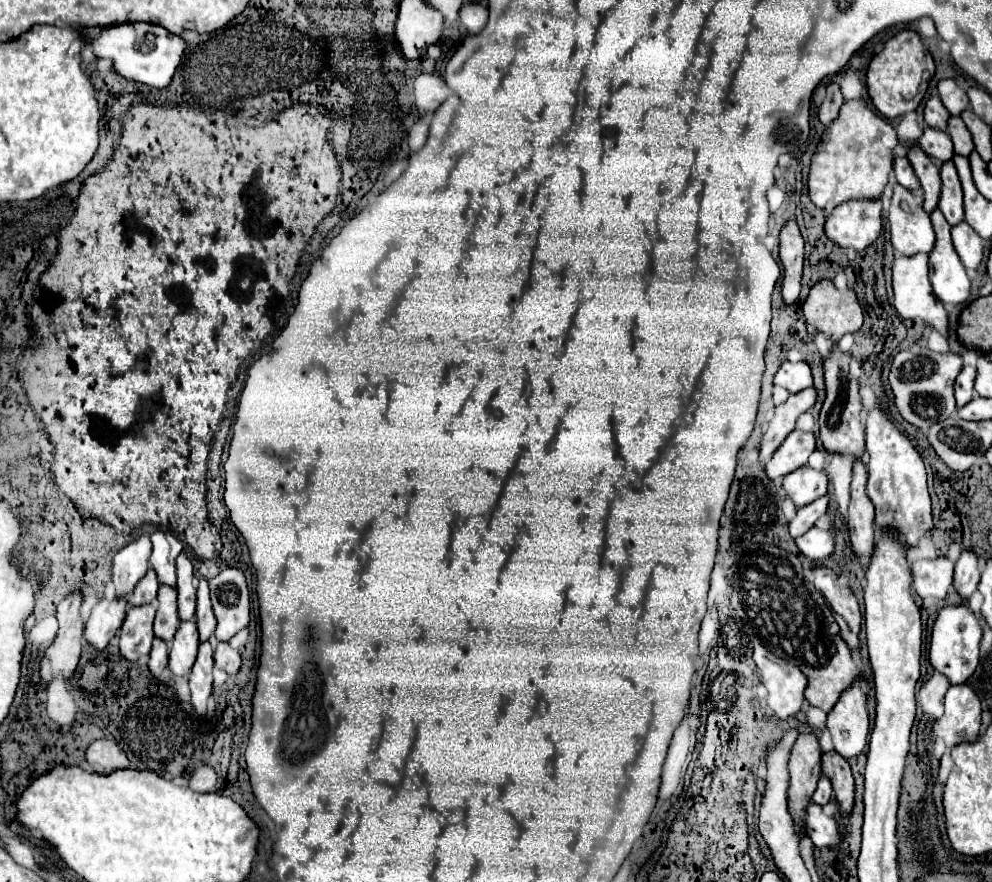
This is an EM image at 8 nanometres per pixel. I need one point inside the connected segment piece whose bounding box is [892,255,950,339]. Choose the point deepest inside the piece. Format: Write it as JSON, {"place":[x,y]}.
{"place":[913,297]}

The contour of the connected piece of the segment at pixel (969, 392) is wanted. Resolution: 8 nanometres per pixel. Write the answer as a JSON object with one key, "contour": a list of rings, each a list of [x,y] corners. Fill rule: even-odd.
{"contour":[[[964,365],[964,369],[960,371],[954,391],[956,391],[956,405],[964,407],[968,401],[974,399],[974,377],[976,377],[976,367],[972,365]]]}

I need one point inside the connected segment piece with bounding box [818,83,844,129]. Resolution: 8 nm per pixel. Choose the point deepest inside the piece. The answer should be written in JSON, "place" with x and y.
{"place":[828,111]}

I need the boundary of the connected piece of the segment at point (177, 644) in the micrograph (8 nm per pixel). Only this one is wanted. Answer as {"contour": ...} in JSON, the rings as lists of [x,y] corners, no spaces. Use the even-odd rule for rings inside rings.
{"contour":[[[182,621],[176,635],[174,635],[174,641],[170,645],[170,671],[172,675],[180,677],[180,675],[188,675],[194,661],[196,661],[196,651],[198,651],[198,627],[196,627],[196,621]]]}

